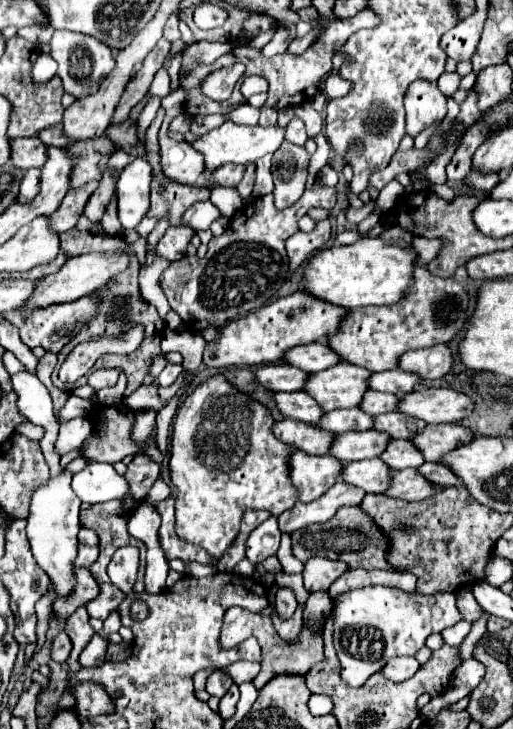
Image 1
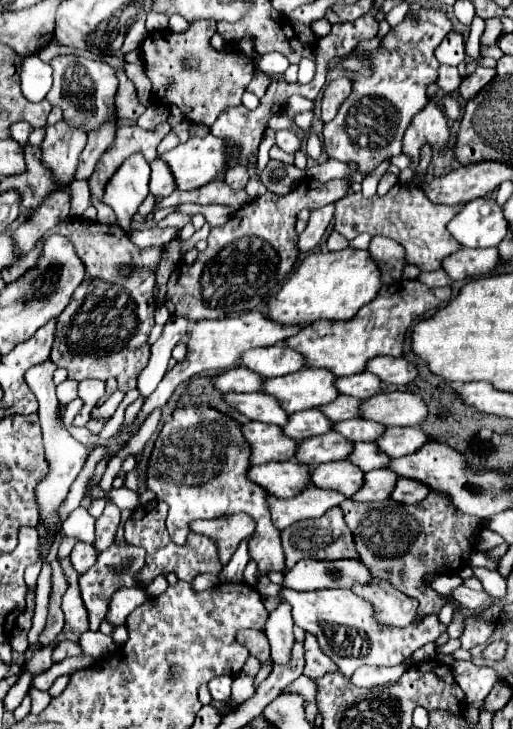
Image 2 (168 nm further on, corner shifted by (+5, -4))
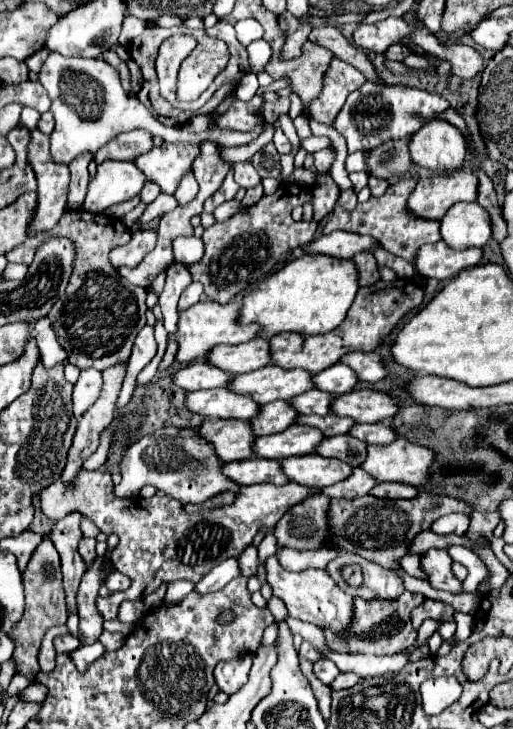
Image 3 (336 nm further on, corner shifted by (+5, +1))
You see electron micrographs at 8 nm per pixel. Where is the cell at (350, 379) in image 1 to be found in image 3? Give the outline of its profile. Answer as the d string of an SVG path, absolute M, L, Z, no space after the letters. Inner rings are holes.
M265 365L257 371L233 375L233 379L227 383L227 387L233 393L249 395L249 397L269 397L269 399L253 399L259 405L267 401L291 401L295 395L305 393L313 389L311 385L311 373L301 369L279 369L275 365Z

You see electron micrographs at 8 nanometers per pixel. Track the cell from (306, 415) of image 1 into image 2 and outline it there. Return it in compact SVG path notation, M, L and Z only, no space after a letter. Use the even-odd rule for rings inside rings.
M265 392L255 394L227 394L225 400L251 420L285 426L289 414L279 406L279 400Z

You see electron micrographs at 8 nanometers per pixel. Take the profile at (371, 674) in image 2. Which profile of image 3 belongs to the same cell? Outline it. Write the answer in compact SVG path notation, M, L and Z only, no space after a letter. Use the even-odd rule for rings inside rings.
M339 673L339 677L331 683L331 689L333 689L333 691L349 689L349 687L353 687L357 681L359 681L359 677L353 675L353 673Z

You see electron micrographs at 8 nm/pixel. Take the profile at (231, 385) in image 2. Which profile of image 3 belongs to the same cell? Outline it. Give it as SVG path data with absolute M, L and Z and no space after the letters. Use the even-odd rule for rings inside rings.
M207 363L189 365L173 375L173 383L185 391L225 387L227 381L231 381L231 373L219 373L219 369L211 369Z

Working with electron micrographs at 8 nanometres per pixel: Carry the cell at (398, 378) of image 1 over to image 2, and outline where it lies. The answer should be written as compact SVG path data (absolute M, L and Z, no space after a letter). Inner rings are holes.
M363 372L363 374L355 374L355 376L343 376L343 378L339 378L337 386L339 386L341 394L349 394L349 396L355 396L359 400L371 398L383 390L383 382L371 372Z

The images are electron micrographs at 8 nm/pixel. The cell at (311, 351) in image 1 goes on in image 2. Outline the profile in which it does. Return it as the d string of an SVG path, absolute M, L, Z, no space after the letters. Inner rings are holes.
M279 342L269 348L247 350L247 354L243 354L243 366L255 370L257 374L263 374L265 378L277 378L303 370L307 366L307 360L301 352L295 352L285 346L285 342Z

